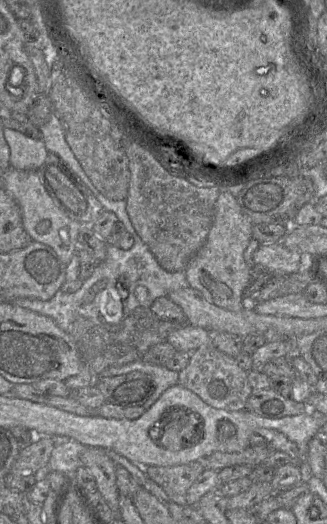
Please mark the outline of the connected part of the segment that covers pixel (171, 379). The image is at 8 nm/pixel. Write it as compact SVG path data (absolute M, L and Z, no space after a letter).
M141 359L122 366L113 366L105 369L99 375L95 375L95 383L98 377L123 375L133 371L147 374L154 382L154 392L143 404L143 407L147 407L147 410L157 401L166 389L178 384L179 372L170 370L163 365L147 363Z

